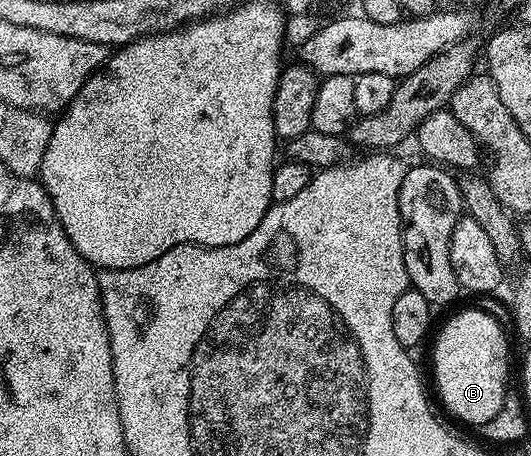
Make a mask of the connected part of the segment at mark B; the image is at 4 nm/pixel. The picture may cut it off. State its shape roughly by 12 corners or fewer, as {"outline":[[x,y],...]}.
{"outline":[[481,309],[447,318],[437,393],[473,427],[503,407],[509,341]]}

